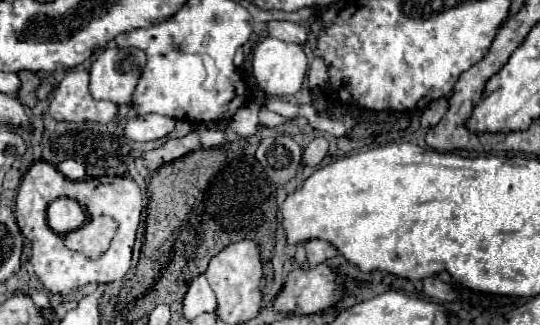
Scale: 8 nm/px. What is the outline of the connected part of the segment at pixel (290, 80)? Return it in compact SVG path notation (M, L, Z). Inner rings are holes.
M266 36L254 50L252 70L258 86L270 96L296 94L308 72L304 48Z

